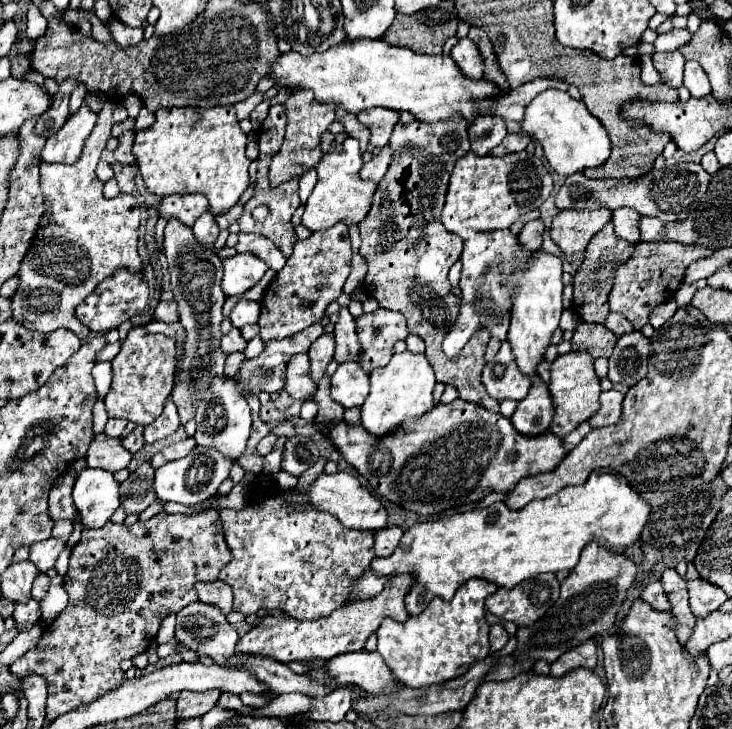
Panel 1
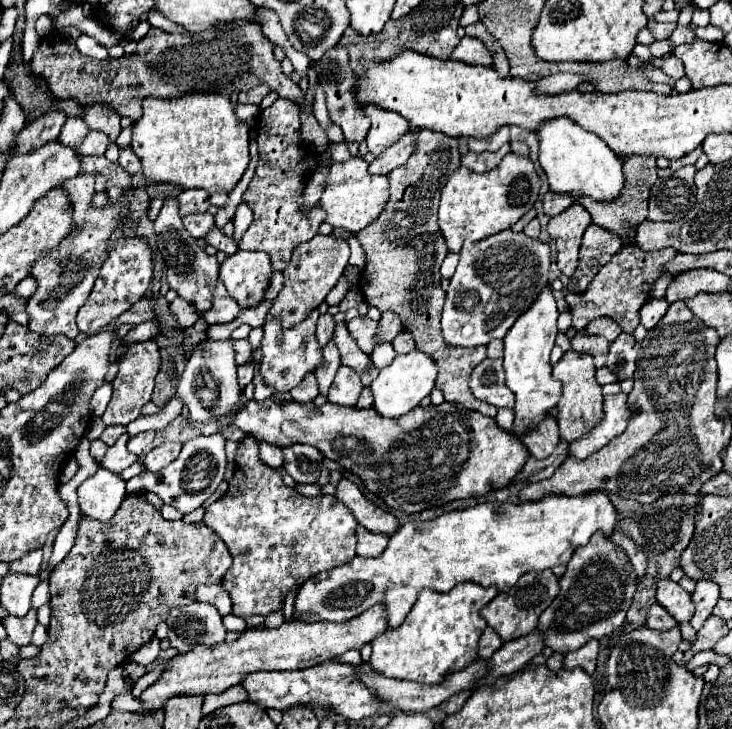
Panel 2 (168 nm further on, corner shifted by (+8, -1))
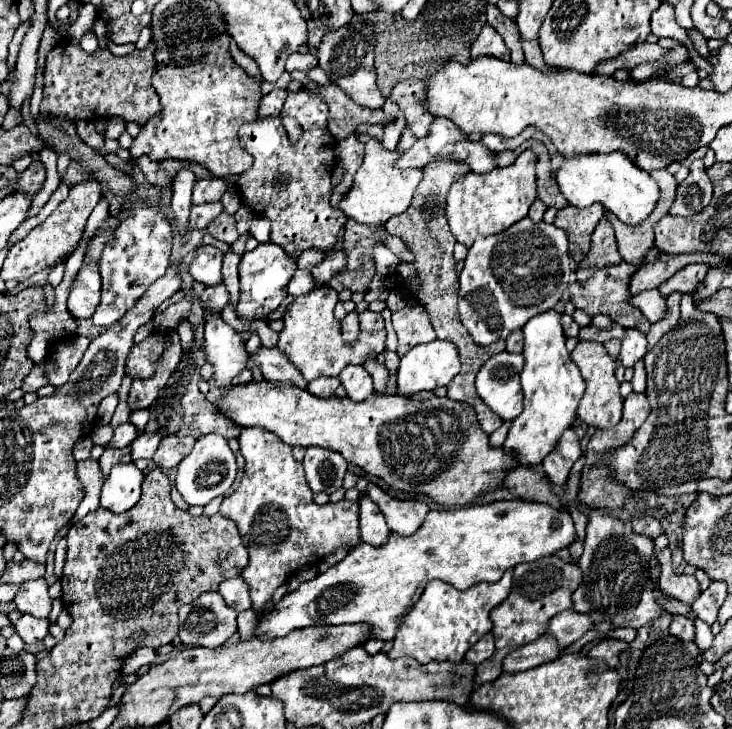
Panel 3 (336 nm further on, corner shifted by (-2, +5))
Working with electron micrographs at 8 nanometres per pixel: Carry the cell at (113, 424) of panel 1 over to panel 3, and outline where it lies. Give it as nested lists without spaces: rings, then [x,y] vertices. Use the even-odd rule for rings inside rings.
[[[126,422],[114,430],[114,436],[108,442],[108,448],[126,448],[134,442],[134,438],[136,438],[136,428],[130,422]]]

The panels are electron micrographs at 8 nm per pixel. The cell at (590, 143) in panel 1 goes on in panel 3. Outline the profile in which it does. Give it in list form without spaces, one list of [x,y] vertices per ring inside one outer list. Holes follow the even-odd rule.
[[[610,152],[610,154],[584,154],[576,158],[564,158],[562,168],[556,172],[556,180],[560,186],[560,192],[566,196],[566,200],[572,206],[592,206],[594,202],[600,202],[608,212],[614,212],[618,220],[624,224],[636,226],[644,222],[656,208],[660,198],[660,188],[652,180],[652,176],[632,164],[628,156],[622,152]]]

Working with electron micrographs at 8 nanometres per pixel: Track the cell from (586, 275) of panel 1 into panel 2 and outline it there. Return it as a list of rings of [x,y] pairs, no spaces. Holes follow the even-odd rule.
[[[590,224],[584,232],[582,246],[580,246],[580,260],[574,276],[568,282],[568,290],[574,294],[582,294],[588,290],[588,282],[598,274],[598,270],[616,254],[620,252],[622,242],[610,234],[610,230],[602,230],[598,224]]]

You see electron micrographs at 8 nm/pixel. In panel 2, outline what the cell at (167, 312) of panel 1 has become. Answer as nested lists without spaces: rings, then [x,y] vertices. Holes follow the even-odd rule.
[[[176,298],[172,304],[170,304],[170,312],[174,314],[176,322],[180,324],[180,328],[190,328],[194,326],[194,322],[198,320],[198,314],[194,310],[194,306],[190,302],[184,302],[182,298]]]

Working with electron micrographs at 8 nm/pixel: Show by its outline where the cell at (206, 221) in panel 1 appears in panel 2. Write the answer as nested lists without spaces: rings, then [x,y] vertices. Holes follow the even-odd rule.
[[[204,212],[204,214],[190,214],[184,218],[184,228],[194,236],[194,238],[204,238],[212,228],[214,228],[214,216]]]

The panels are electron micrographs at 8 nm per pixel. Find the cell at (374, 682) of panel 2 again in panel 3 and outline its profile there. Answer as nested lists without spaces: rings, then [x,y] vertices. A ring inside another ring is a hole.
[[[542,636],[540,640],[532,642],[530,646],[522,646],[514,652],[510,652],[504,658],[504,672],[518,672],[518,670],[528,670],[532,666],[544,664],[548,660],[554,660],[562,656],[564,648],[550,636]]]

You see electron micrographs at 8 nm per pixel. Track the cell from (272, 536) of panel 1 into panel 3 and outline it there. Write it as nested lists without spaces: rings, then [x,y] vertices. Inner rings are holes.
[[[242,428],[238,438],[246,460],[238,490],[226,496],[220,514],[234,520],[242,542],[250,554],[250,564],[242,578],[250,586],[252,608],[262,612],[274,590],[282,586],[298,568],[332,554],[336,548],[354,548],[360,542],[358,506],[354,502],[328,502],[324,506],[312,500],[312,490],[304,478],[304,466],[292,456],[292,448],[276,434],[264,428]]]

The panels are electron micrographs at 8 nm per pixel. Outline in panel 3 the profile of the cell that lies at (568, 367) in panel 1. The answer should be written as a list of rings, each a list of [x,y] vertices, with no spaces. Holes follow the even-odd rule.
[[[578,342],[576,350],[572,352],[572,362],[580,368],[584,380],[588,384],[586,394],[578,406],[578,418],[586,426],[594,426],[600,430],[614,428],[620,422],[622,404],[624,404],[624,398],[620,396],[620,382],[614,376],[618,362],[612,356],[608,356],[608,352],[604,350],[604,344],[600,344],[600,342]]]

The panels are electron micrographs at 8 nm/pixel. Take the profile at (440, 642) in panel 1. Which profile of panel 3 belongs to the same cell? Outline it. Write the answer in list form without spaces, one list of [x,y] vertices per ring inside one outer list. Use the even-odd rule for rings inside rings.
[[[512,568],[504,572],[504,576],[494,584],[476,584],[464,592],[456,590],[454,586],[434,580],[426,586],[420,600],[414,604],[414,608],[404,616],[396,636],[394,636],[394,648],[388,652],[388,656],[400,658],[400,656],[412,656],[420,660],[420,664],[428,664],[432,660],[436,662],[460,662],[470,646],[474,646],[484,634],[492,630],[490,610],[496,608],[504,598],[508,598],[510,586],[512,586]]]

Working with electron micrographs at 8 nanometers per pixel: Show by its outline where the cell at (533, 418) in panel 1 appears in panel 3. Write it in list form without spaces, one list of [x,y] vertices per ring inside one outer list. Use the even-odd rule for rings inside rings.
[[[568,428],[558,446],[548,454],[548,458],[542,462],[546,476],[556,484],[556,486],[564,486],[568,480],[568,474],[574,466],[574,462],[582,456],[582,448],[580,448],[580,440],[576,436],[576,432],[572,428]]]

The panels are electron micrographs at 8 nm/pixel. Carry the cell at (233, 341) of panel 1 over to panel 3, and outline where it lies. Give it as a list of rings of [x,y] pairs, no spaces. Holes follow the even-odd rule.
[[[260,348],[256,356],[250,356],[250,360],[270,382],[292,382],[300,388],[308,386],[308,382],[300,376],[300,370],[296,370],[296,366],[288,358],[284,358],[278,348]]]

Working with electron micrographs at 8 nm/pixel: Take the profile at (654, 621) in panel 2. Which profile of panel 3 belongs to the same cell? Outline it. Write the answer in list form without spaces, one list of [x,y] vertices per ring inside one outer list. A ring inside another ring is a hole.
[[[674,616],[672,618],[672,624],[670,624],[670,634],[686,640],[686,642],[694,642],[694,636],[696,636],[696,628],[694,628],[694,622],[686,616]]]

